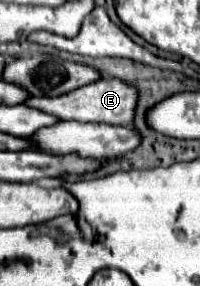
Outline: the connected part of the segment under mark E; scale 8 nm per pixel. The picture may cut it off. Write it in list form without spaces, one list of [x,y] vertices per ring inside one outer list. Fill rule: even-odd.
[[[103,78],[99,82],[93,82],[89,86],[83,86],[83,88],[77,88],[69,94],[63,94],[63,96],[55,96],[55,98],[29,98],[29,104],[31,108],[37,108],[41,112],[47,112],[47,114],[53,114],[57,116],[59,120],[77,120],[77,122],[105,122],[105,124],[115,124],[115,126],[129,126],[133,120],[135,120],[135,108],[137,108],[137,100],[139,100],[139,90],[119,78]]]

